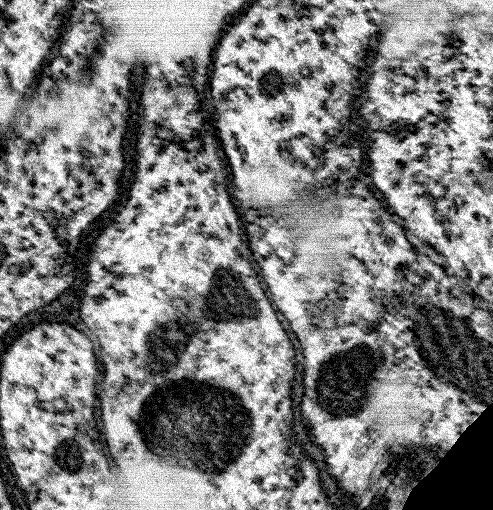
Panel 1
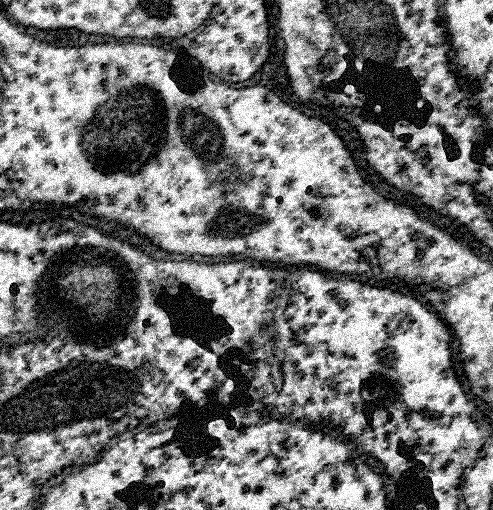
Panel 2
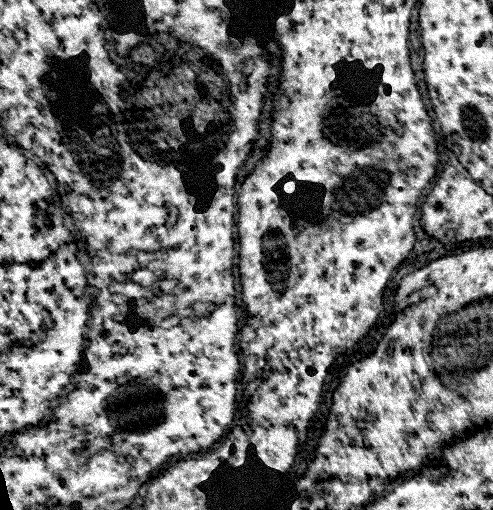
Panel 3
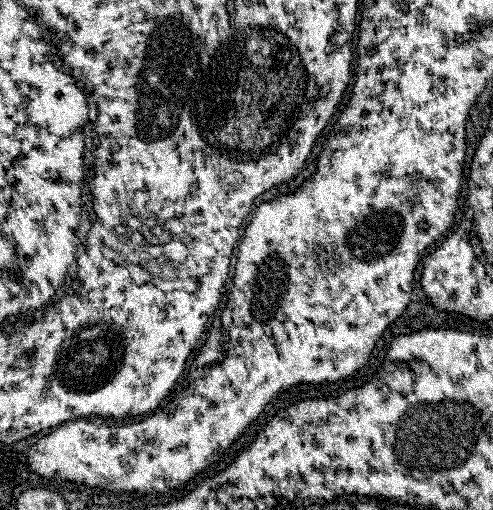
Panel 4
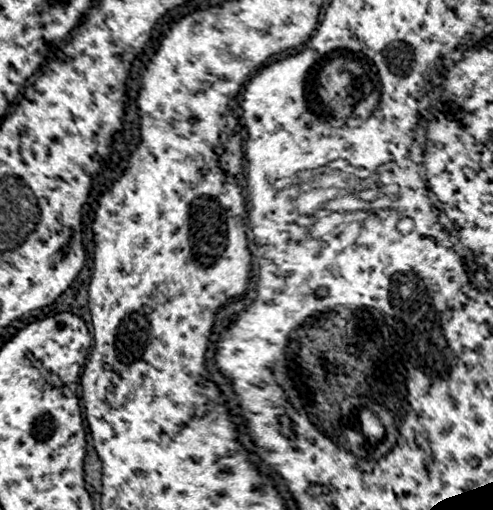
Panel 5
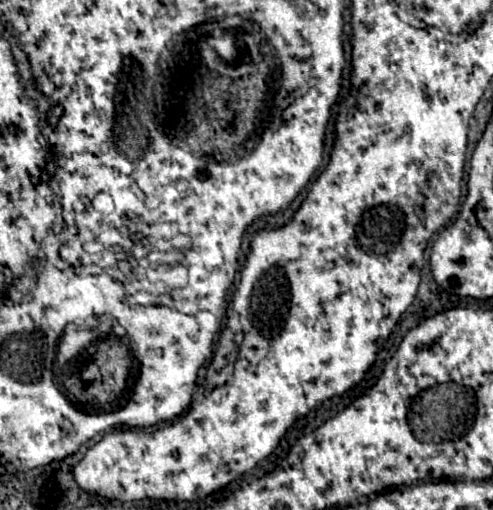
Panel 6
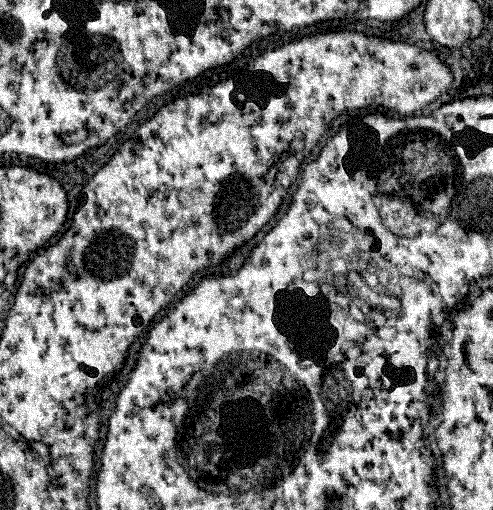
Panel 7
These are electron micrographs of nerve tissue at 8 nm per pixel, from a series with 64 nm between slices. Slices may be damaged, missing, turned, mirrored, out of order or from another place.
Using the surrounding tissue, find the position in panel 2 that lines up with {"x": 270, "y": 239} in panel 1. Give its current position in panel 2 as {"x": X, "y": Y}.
{"x": 257, "y": 286}

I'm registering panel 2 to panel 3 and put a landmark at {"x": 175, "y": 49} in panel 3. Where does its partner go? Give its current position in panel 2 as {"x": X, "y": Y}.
{"x": 40, "y": 282}

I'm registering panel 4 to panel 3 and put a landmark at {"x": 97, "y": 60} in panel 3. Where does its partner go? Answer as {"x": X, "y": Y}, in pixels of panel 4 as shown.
{"x": 217, "y": 21}

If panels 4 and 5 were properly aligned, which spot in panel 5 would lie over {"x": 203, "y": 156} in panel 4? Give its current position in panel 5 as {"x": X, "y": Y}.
{"x": 349, "y": 299}

